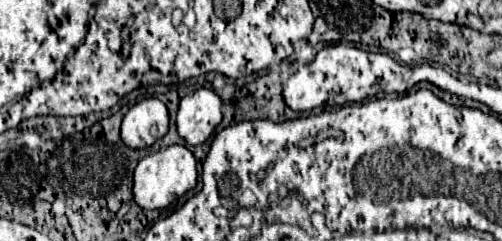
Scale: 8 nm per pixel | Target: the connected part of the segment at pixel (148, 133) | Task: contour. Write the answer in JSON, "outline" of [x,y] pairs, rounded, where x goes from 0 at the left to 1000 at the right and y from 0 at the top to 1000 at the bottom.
{"outline":[[[291,407],[267,432],[239,531],[243,589],[259,614],[295,614],[335,548],[335,456],[315,407]]]}

